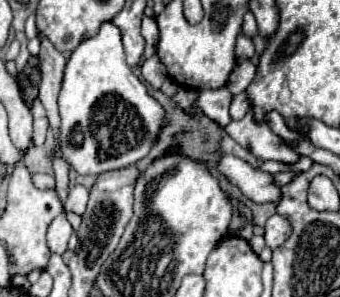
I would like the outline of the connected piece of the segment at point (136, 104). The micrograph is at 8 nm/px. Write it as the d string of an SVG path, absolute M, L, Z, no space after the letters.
M102 22L98 34L84 38L72 52L58 96L62 118L62 156L78 174L102 174L144 158L164 122L162 106L148 96L146 86L126 64L122 32L114 22Z

